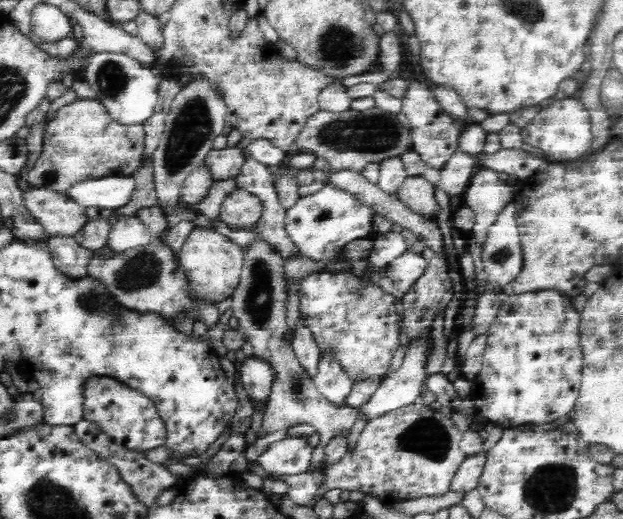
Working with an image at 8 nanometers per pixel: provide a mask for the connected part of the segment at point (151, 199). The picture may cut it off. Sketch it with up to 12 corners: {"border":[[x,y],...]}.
{"border":[[151,159],[132,176],[129,203],[112,211],[115,217],[137,216],[158,205]]}

